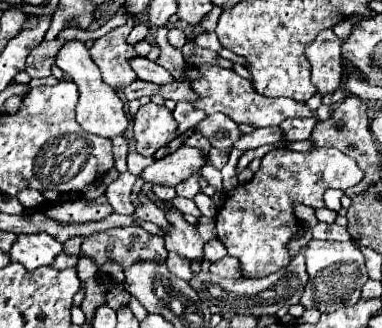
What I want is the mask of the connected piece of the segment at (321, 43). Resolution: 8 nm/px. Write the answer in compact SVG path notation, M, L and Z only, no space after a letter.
M323 30L311 44L307 44L305 56L313 66L311 78L317 92L323 96L333 92L341 84L343 74L341 40L331 30Z

